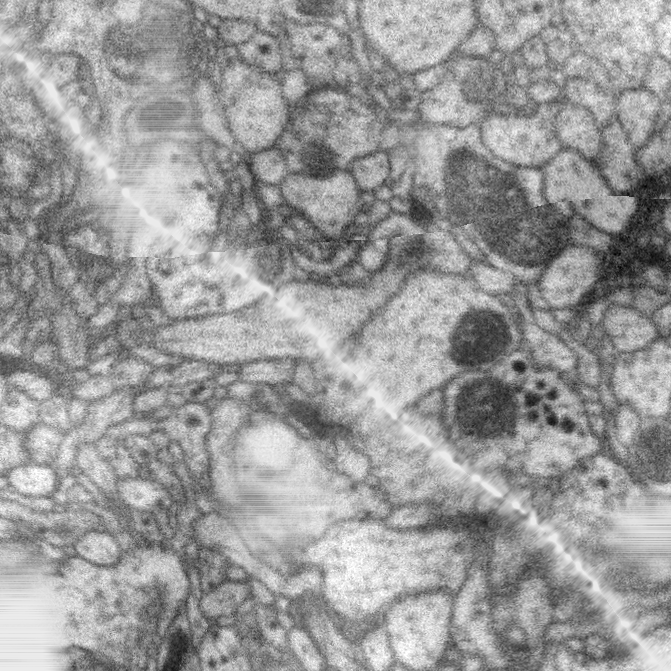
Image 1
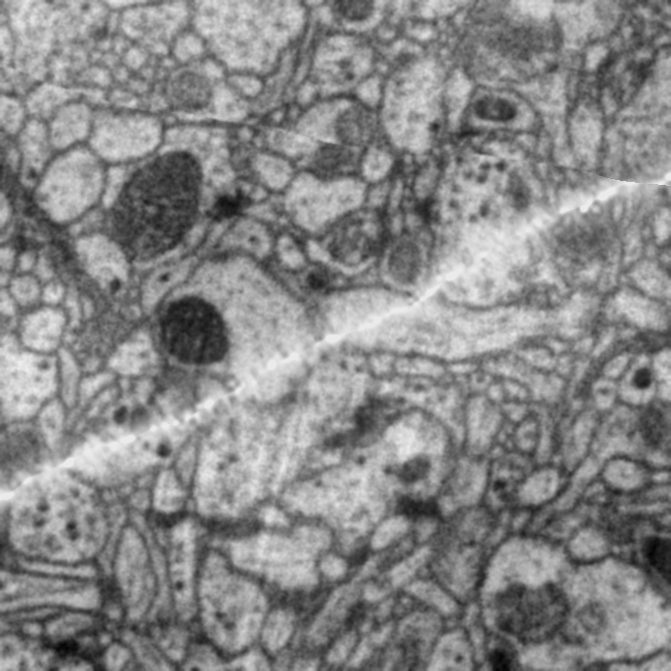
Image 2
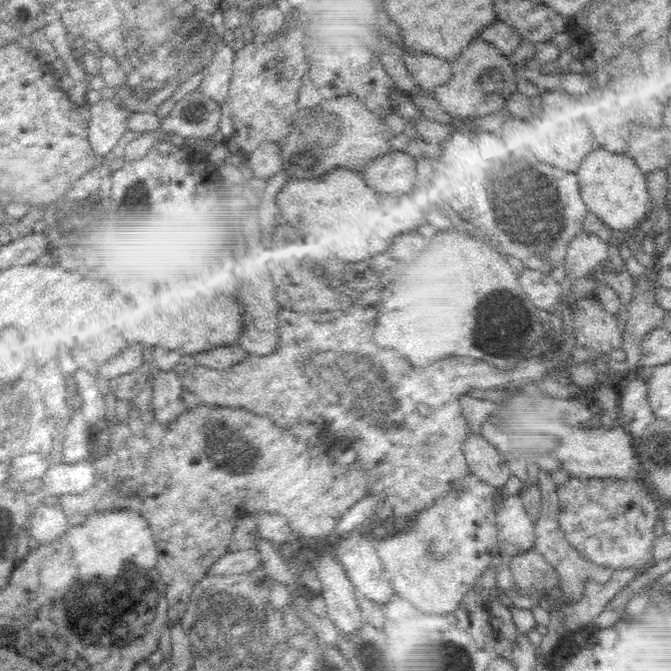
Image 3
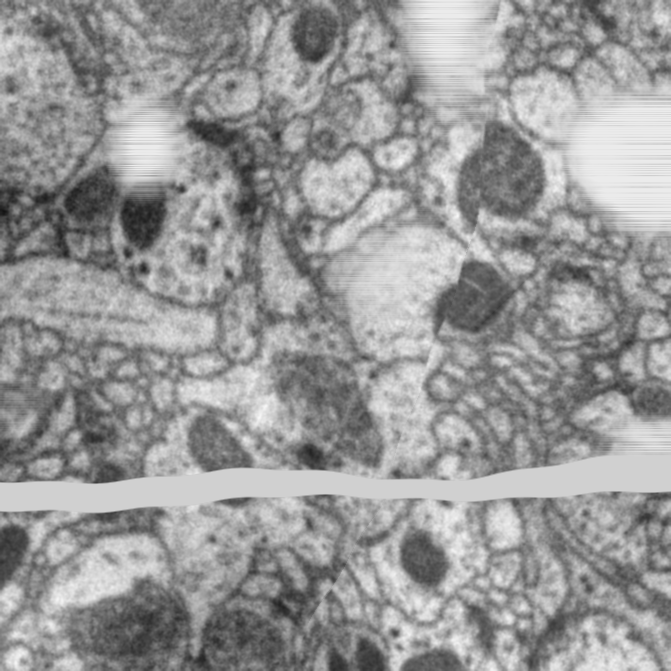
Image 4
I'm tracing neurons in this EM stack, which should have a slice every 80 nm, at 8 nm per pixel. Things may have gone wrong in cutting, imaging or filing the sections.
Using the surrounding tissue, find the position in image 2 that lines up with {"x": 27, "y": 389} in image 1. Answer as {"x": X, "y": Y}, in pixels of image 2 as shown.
{"x": 630, "y": 370}

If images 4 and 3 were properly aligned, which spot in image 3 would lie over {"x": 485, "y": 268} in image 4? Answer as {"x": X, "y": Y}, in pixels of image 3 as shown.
{"x": 514, "y": 289}

